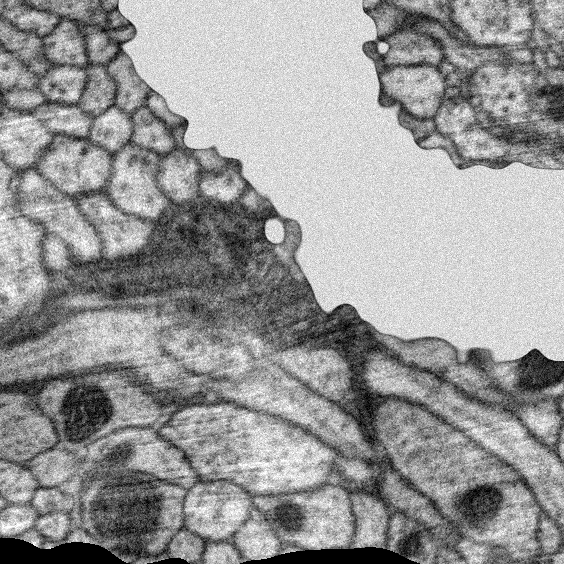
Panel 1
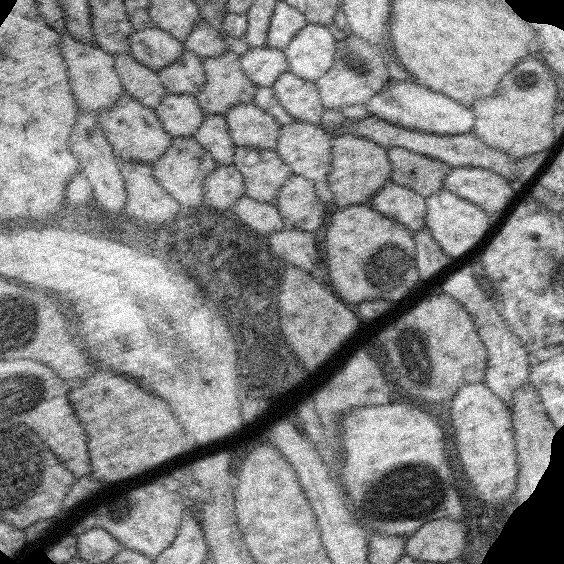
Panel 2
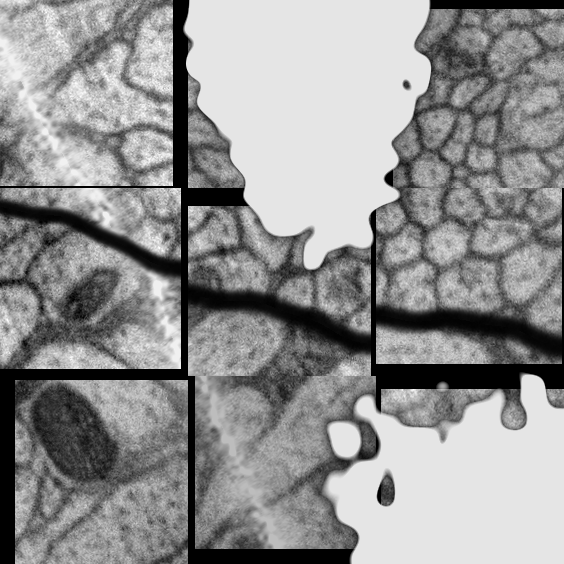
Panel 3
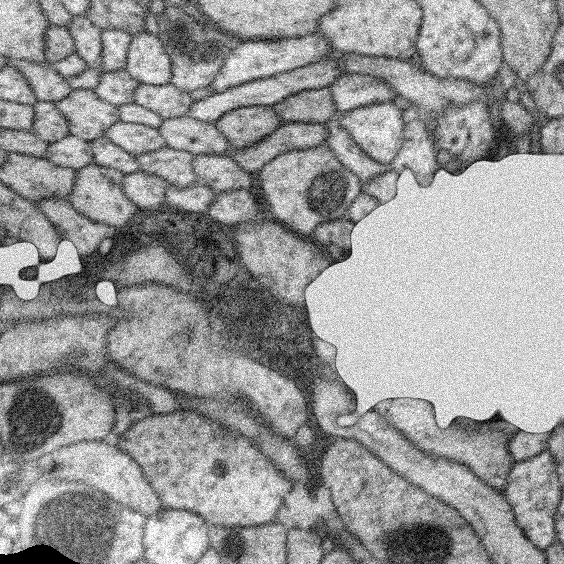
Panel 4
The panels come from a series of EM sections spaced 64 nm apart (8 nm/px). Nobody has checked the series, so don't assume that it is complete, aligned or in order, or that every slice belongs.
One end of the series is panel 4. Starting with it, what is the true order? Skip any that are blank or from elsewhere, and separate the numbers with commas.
4, 1, 2, 3

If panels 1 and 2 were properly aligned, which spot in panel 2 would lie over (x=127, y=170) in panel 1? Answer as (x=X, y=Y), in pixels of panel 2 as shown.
(x=175, y=153)

